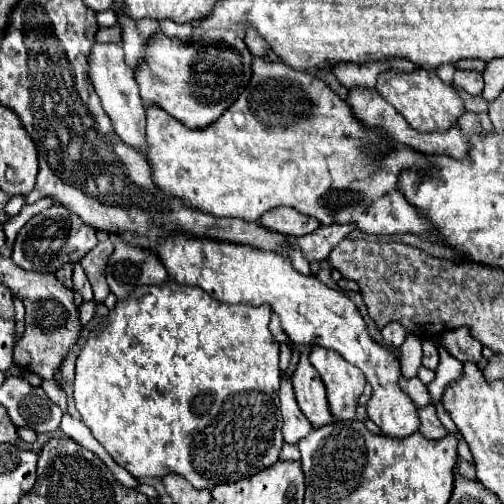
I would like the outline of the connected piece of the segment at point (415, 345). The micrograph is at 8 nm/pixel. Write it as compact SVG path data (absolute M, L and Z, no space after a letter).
M409 334L407 340L403 342L403 346L399 348L399 352L401 352L401 360L403 360L403 362L399 362L403 376L407 376L407 378L417 376L417 370L421 366L421 342L419 342L419 338Z

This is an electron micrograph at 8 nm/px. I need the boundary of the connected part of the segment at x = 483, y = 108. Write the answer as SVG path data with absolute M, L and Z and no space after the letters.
M455 88L457 92L459 92L459 96L463 98L463 102L465 102L465 110L469 110L469 112L475 112L475 114L481 114L481 112L487 112L487 100L483 98L483 96L471 96L471 94L467 94L467 92L463 92L463 90L459 90L459 88Z

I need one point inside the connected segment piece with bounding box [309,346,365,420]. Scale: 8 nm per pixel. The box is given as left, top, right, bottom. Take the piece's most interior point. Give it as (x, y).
(344, 382)

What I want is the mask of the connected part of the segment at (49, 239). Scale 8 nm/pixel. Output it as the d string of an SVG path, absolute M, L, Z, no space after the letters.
M53 204L51 208L35 214L19 232L13 248L13 262L21 266L23 270L33 270L33 272L57 272L63 264L75 264L79 262L95 244L95 228L85 224L79 216L69 212L61 204Z

